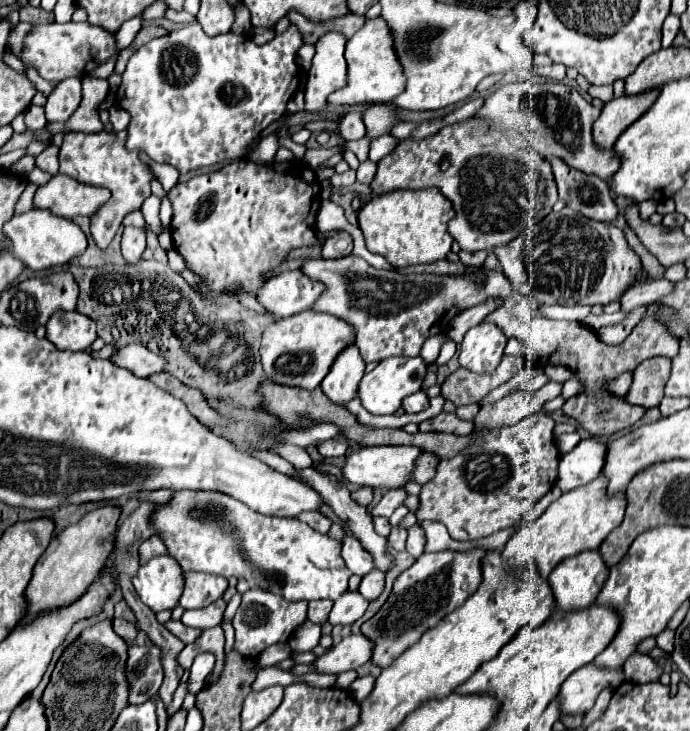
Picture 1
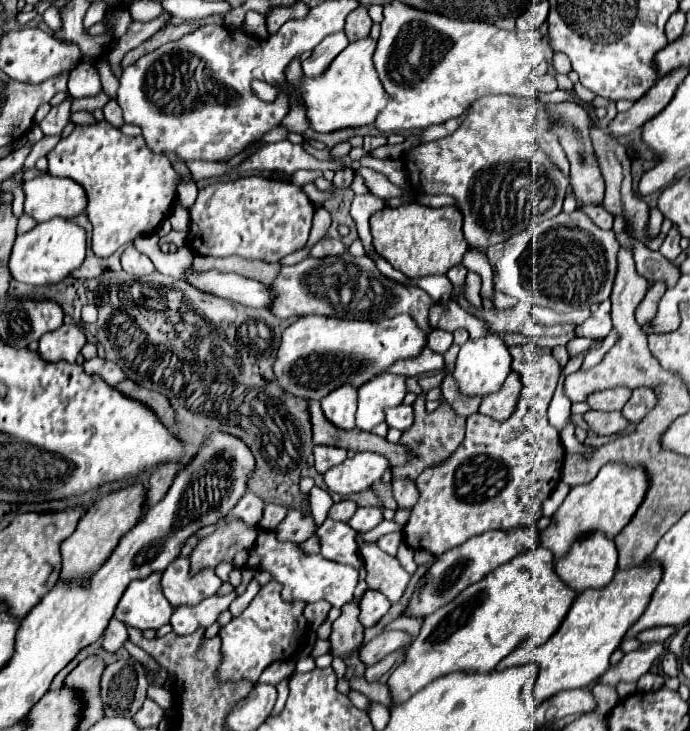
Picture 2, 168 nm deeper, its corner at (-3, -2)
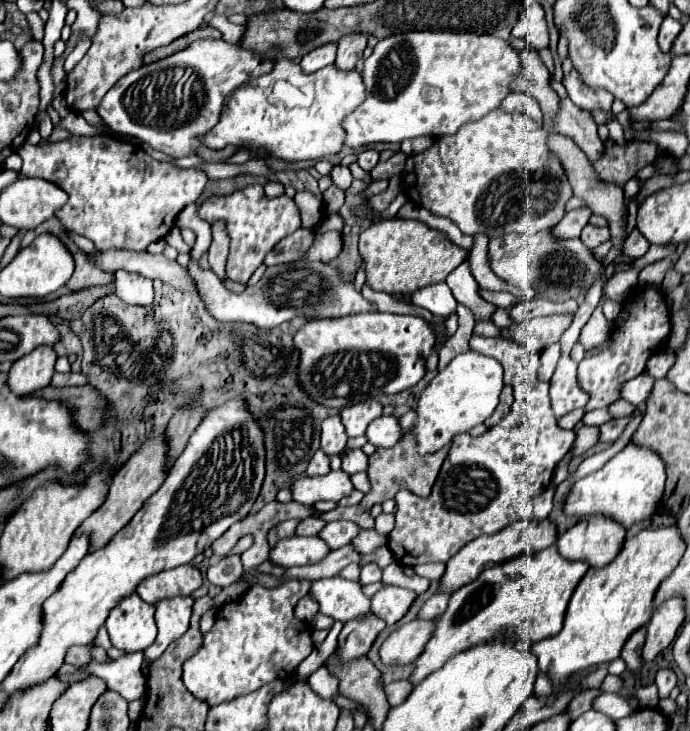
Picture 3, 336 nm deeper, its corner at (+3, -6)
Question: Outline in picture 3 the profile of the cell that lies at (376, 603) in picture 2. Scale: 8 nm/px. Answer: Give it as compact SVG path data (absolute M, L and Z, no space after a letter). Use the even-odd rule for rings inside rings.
M375 614L345 622L339 634L339 648L337 648L341 654L341 660L353 660L353 658L365 656L373 640L383 628L385 628L385 620L377 618Z

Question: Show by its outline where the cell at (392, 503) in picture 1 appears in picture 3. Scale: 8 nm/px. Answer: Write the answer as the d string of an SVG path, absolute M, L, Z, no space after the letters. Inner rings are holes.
M339 520L339 522L329 522L323 530L321 530L321 538L329 544L331 550L337 550L345 544L349 544L357 534L361 532L359 524L351 522L351 520Z

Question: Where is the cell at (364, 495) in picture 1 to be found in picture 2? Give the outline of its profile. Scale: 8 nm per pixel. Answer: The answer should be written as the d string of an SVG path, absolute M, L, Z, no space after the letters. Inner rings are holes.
M337 502L337 504L333 504L329 508L327 516L333 518L333 520L337 520L337 522L347 522L353 516L355 510L357 510L357 504L355 502Z

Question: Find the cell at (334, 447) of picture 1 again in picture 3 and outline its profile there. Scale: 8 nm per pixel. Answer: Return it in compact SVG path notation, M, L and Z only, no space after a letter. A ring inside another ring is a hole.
M317 450L315 456L311 458L309 462L309 468L307 468L307 476L321 476L321 474L327 474L331 468L329 468L329 456L323 452L323 450Z

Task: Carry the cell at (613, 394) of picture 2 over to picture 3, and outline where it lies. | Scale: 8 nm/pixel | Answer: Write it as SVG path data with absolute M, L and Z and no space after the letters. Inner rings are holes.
M619 398L619 400L615 400L613 404L609 404L607 410L609 410L609 414L611 414L613 418L621 418L621 416L629 416L629 414L633 414L635 406L629 404L627 400L621 400L621 398Z

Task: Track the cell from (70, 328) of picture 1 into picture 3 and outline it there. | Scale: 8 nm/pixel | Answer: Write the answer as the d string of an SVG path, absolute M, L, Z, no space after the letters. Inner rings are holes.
M37 346L33 352L17 360L9 370L9 388L19 396L27 396L51 384L55 374L57 352L53 346Z

